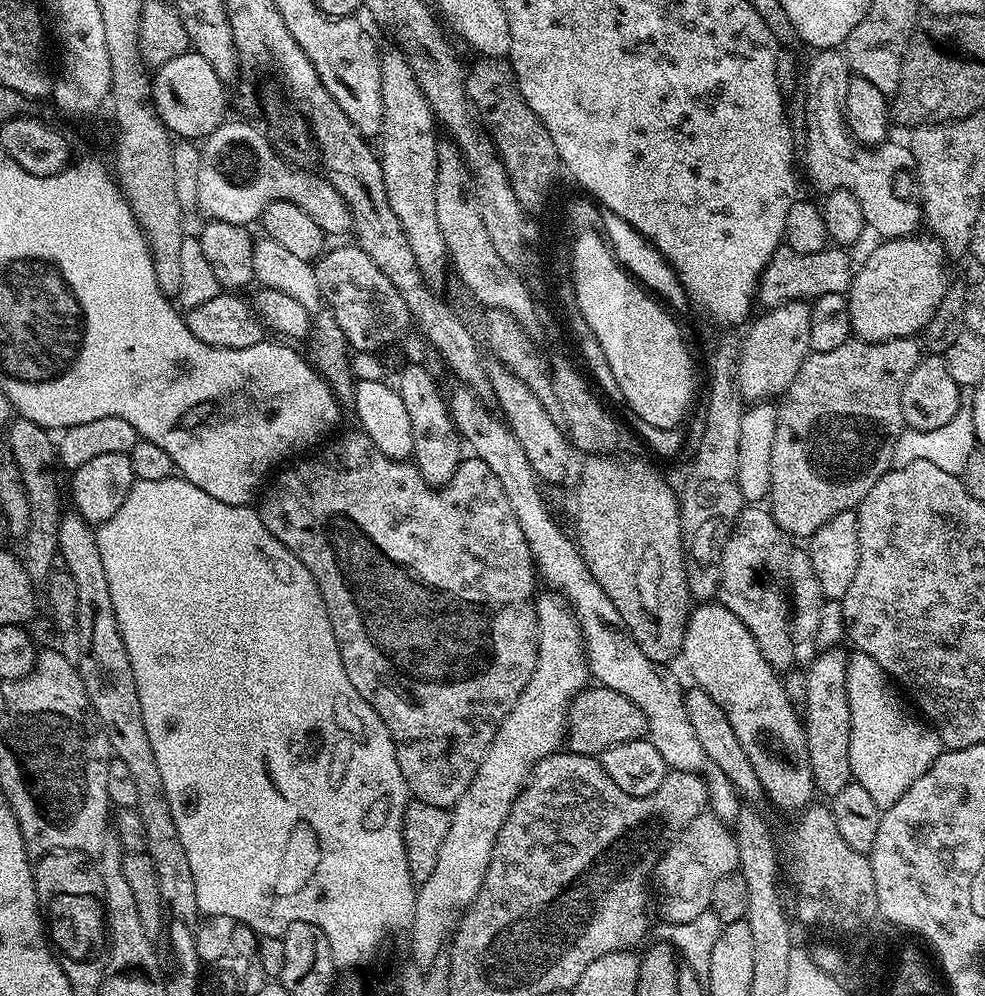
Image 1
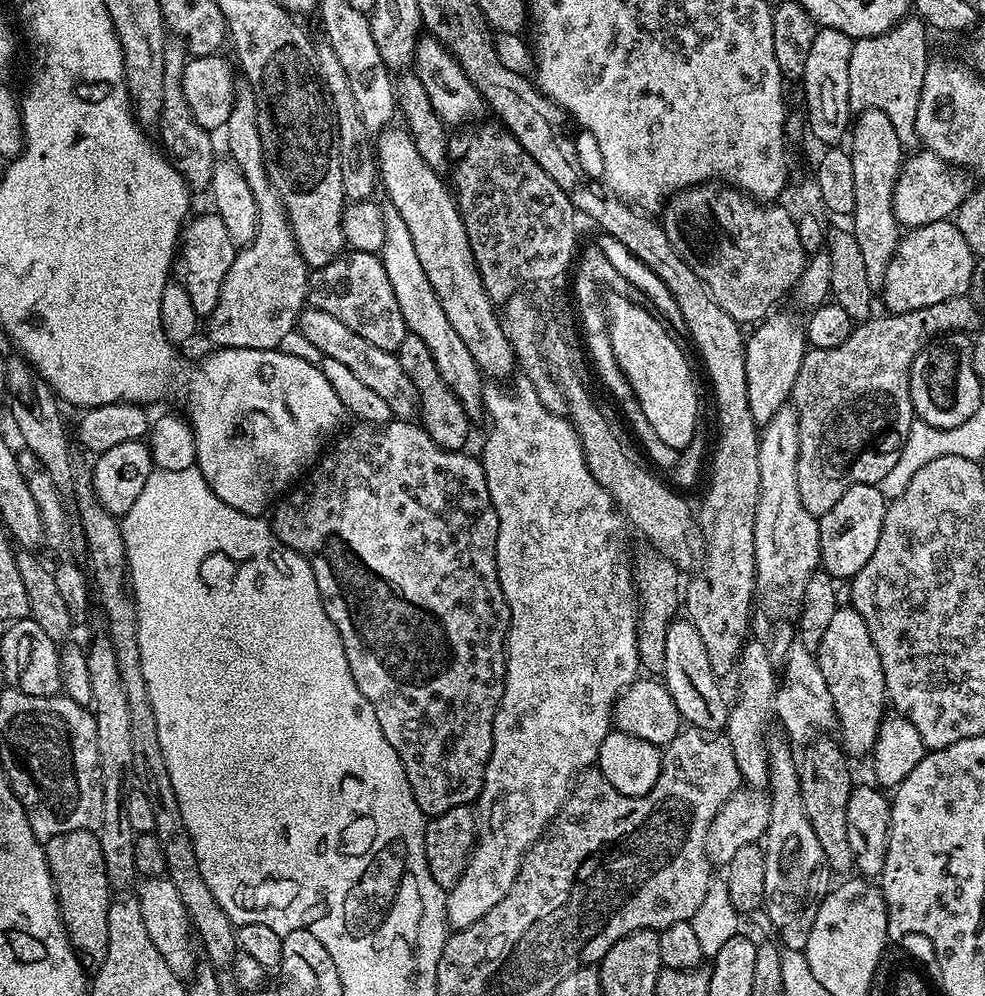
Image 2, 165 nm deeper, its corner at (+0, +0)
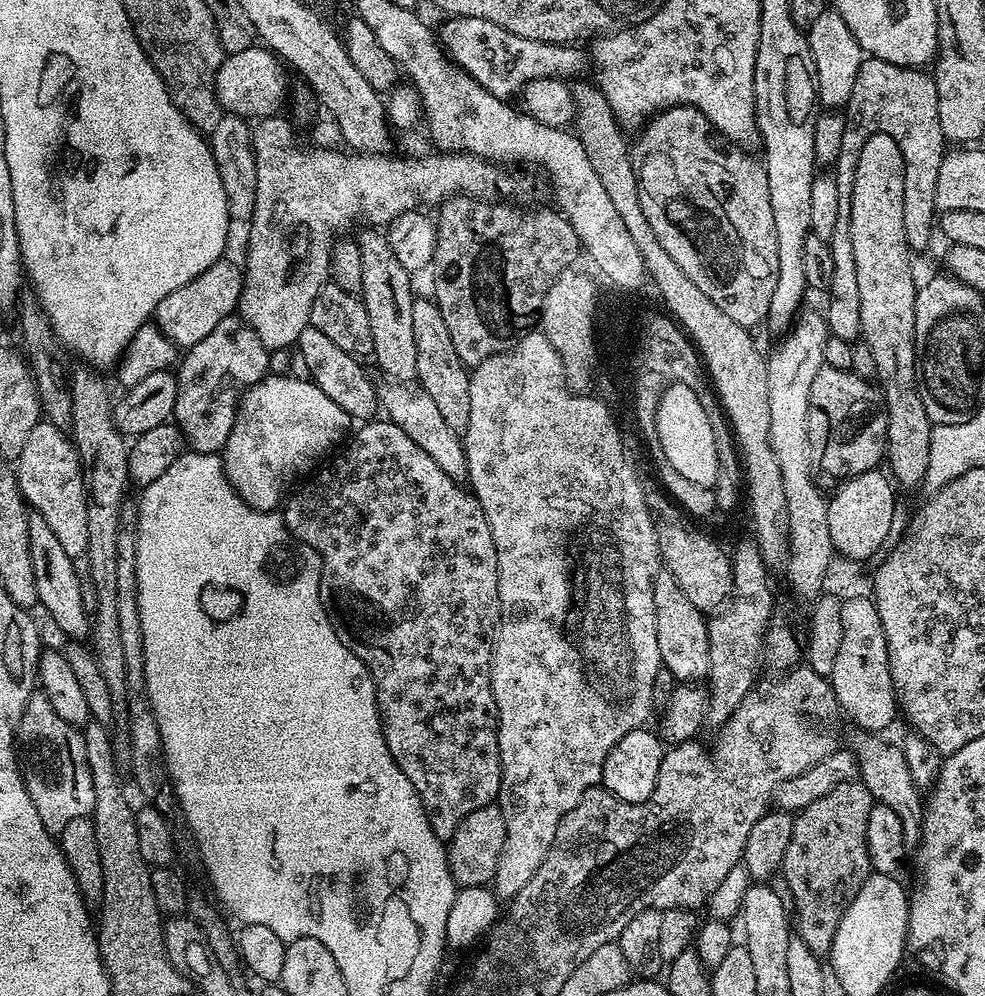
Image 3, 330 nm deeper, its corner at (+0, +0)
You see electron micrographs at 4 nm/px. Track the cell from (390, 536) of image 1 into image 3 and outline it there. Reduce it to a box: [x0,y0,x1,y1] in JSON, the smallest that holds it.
[282,418,502,842]

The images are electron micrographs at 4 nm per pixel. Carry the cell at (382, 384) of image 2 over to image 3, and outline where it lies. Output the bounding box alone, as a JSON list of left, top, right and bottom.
[378,382,468,481]

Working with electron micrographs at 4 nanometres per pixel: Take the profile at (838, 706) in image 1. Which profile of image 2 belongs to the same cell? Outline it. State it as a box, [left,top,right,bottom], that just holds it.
[814,606,886,757]

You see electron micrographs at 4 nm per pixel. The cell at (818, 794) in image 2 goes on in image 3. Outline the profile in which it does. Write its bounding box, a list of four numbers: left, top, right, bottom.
[782,783,874,958]

